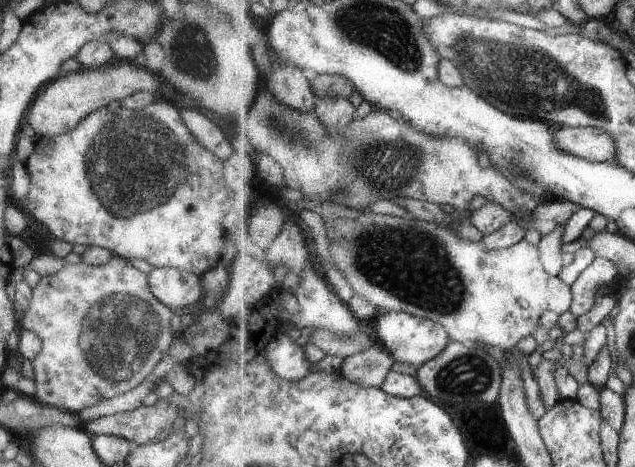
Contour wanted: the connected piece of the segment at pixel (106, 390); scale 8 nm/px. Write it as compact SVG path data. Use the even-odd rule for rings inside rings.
M112 255L105 264L89 265L82 261L77 264L66 263L62 268L59 268L54 274L50 276L41 276L35 288L31 289L29 301L27 302L27 310L23 315L17 316L19 318L19 326L21 329L32 331L36 336L39 336L41 342L41 349L38 354L33 356L30 361L33 365L33 384L35 385L35 398L37 401L50 406L55 406L65 413L75 414L82 409L91 407L99 402L115 398L121 394L125 394L136 388L157 365L161 356L165 354L171 342L176 338L170 332L170 318L174 311L167 306L160 304L149 291L147 284L147 275L139 272L131 266L129 259L122 258L118 255Z

